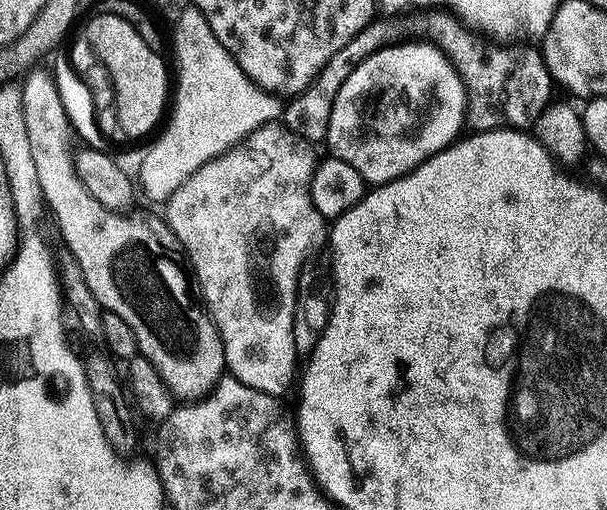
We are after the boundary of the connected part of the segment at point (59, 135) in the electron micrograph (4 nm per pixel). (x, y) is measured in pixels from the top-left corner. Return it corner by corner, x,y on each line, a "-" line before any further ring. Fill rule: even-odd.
36,67
27,74
25,81
21,93
26,135
30,135
30,155
34,159
34,171
38,171
37,183
43,204
52,208
56,225
64,236
61,237
62,244
70,247
74,259
82,267
86,284
100,308
118,315
133,331
139,356
154,363
154,371
162,375
162,383
166,383
173,398
180,403
200,401
225,376
224,348
220,332
204,303
204,293
199,284
194,283
192,266
178,235
174,235
163,216
107,209
94,199
94,195
90,195
90,191
86,191
82,179
78,179
72,145
74,132
58,97
54,77
47,68

